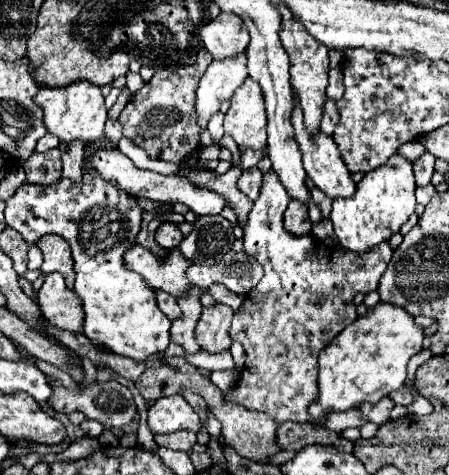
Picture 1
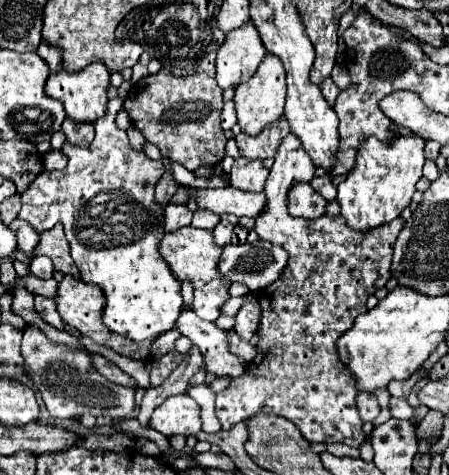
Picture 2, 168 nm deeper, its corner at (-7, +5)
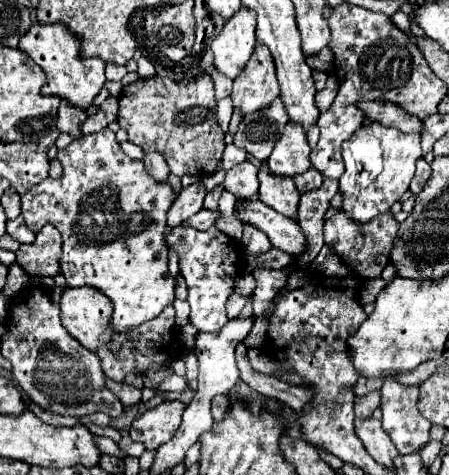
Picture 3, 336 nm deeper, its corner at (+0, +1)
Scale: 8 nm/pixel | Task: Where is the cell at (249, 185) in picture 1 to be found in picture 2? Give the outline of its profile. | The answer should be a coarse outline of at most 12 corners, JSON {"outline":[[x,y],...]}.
{"outline":[[235,159],[231,185],[241,191],[263,191],[263,161]]}

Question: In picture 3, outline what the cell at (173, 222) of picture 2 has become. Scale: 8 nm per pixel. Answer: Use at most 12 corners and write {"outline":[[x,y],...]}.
{"outline":[[200,181],[182,187],[168,211],[168,227],[202,209],[206,189]]}

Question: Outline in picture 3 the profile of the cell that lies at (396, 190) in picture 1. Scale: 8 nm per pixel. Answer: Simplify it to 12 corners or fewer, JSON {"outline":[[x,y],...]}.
{"outline":[[380,123],[342,143],[342,211],[368,223],[408,191],[420,133]]}

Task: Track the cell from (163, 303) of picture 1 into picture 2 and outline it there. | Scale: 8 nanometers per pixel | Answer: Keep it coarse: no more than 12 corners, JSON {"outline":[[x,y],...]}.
{"outline":[[181,309],[177,329],[203,353],[207,371],[239,377],[245,365],[229,353],[225,331],[193,309]]}

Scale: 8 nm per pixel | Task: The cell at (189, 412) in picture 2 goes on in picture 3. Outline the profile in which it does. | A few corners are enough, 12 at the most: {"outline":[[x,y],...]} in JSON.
{"outline":[[182,401],[134,419],[130,437],[154,451],[182,423]]}

